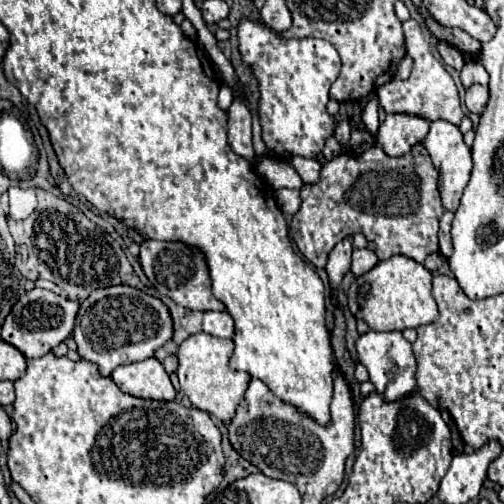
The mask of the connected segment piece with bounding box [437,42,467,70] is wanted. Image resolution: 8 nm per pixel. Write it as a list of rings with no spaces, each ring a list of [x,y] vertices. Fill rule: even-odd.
[[[439,42],[439,44],[437,44],[437,50],[439,54],[441,54],[441,58],[445,60],[445,64],[453,66],[455,70],[461,70],[463,64],[467,62],[467,58],[465,58],[457,48],[453,48],[453,46],[447,44],[447,42]]]

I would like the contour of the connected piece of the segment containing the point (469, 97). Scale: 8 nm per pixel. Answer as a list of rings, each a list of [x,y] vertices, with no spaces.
[[[473,84],[471,88],[467,88],[467,94],[465,94],[465,106],[469,112],[473,114],[481,114],[483,108],[487,106],[487,86],[481,86],[481,84]]]

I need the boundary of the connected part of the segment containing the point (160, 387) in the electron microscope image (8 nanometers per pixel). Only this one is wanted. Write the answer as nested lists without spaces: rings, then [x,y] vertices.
[[[157,358],[125,364],[113,370],[111,380],[125,392],[149,400],[175,400],[175,388]]]

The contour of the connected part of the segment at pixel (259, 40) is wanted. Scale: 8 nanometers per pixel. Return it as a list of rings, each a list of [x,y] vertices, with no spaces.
[[[243,18],[237,26],[239,34],[239,52],[243,64],[247,64],[259,82],[259,122],[261,122],[261,136],[263,142],[273,158],[313,158],[319,156],[327,138],[335,134],[335,118],[327,112],[329,102],[329,88],[337,80],[341,70],[341,58],[335,46],[321,38],[301,38],[301,40],[285,40],[271,28],[267,28],[263,22],[255,22],[249,18]]]

